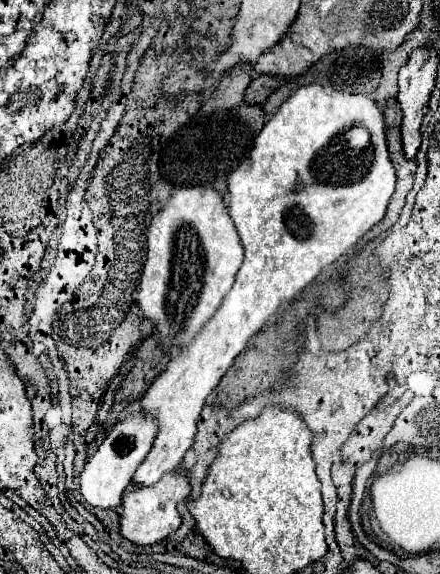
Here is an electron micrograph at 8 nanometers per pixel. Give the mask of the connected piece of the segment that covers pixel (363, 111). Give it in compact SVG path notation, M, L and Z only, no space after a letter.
M309 84L309 86L301 86L295 94L291 94L281 106L279 110L265 122L263 130L259 132L259 136L255 138L253 142L253 148L249 152L249 156L239 164L237 170L233 170L229 174L229 212L231 212L231 218L235 222L235 228L239 232L239 238L243 242L243 248L245 248L245 260L243 260L243 266L239 268L237 276L235 276L235 284L233 288L229 290L229 294L223 298L221 302L221 308L215 312L215 316L207 322L207 326L203 326L203 330L197 334L195 342L189 344L187 350L183 350L183 354L179 354L179 358L173 358L167 366L167 370L151 384L151 388L145 392L145 396L141 398L141 406L143 410L155 410L157 412L157 424L159 424L159 434L153 442L153 448L151 452L147 454L147 458L143 460L143 464L137 468L135 476L133 476L133 484L135 486L151 486L155 484L163 474L175 470L185 452L191 448L193 444L193 438L197 434L197 420L201 416L201 410L205 406L205 400L207 396L213 392L213 388L219 384L221 376L231 368L235 356L247 346L249 338L255 336L263 324L281 308L283 302L291 302L293 298L297 298L305 286L309 286L323 268L327 268L329 264L333 264L335 260L339 260L341 256L347 254L349 248L353 248L361 236L365 236L383 216L385 216L385 210L387 210L387 202L391 198L391 194L395 192L395 182L397 182L397 176L395 176L395 168L393 168L393 162L389 158L389 150L387 150L387 134L385 134L385 116L383 116L383 108L369 96L365 94L349 94L349 92L343 92L343 90L335 90L331 86L321 86L321 84Z

